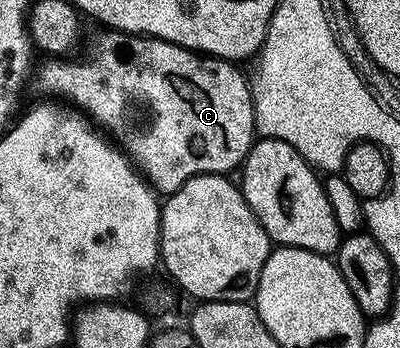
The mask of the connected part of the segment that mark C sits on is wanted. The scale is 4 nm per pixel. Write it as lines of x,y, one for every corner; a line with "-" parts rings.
103,31
103,34
95,41
91,54
84,61
67,61
71,59
47,59
43,66
38,66
39,85
47,93
55,97
68,97
76,110
82,111
100,130
106,131
117,142
120,149
127,154
136,169
146,177
152,189
160,195
170,195
180,189
189,179
193,179
199,173
230,174
230,169
238,170
247,153
257,140
255,132
255,103
253,89
243,78
243,73
238,64
224,61
221,57
212,57
202,53
196,53
194,49
186,49
180,45
174,45
168,41
162,41
160,37
149,37
138,33
121,33
118,31

